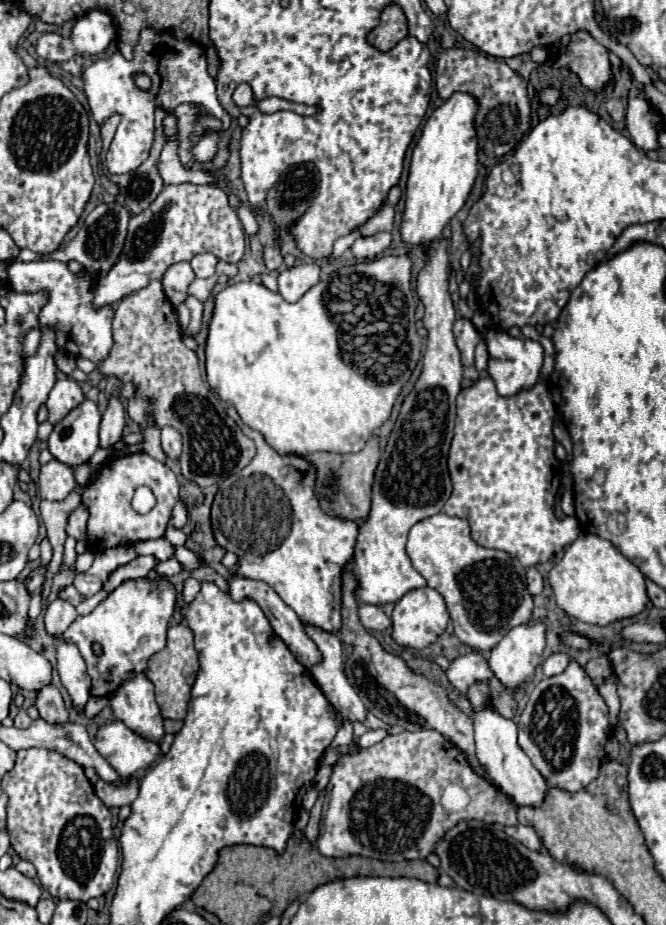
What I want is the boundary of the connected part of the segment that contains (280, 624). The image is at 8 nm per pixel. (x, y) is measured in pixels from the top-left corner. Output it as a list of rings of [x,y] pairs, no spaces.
[[[235,574],[235,576],[229,580],[229,596],[231,596],[231,600],[235,600],[235,602],[241,602],[241,600],[245,600],[245,598],[253,600],[253,602],[265,612],[265,616],[267,616],[267,620],[269,620],[273,632],[291,648],[291,652],[295,654],[295,658],[297,658],[305,668],[311,668],[311,666],[315,666],[315,664],[321,662],[321,652],[317,650],[315,642],[307,636],[307,632],[305,632],[305,628],[303,628],[299,616],[297,616],[291,608],[287,608],[287,604],[283,604],[283,600],[279,600],[279,596],[275,596],[275,590],[273,590],[269,584],[263,584],[263,582],[259,582],[259,580],[245,580],[245,578],[241,578],[241,576]]]

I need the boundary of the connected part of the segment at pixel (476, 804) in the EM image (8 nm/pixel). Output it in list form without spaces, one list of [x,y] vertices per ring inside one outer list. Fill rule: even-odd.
[[[421,730],[421,732],[401,732],[401,734],[389,734],[389,736],[385,736],[381,742],[377,742],[375,746],[371,746],[371,748],[367,748],[367,750],[363,750],[363,752],[359,752],[359,754],[341,754],[339,756],[339,760],[337,760],[337,764],[333,766],[333,774],[331,774],[331,778],[329,778],[329,784],[327,784],[327,790],[325,790],[325,802],[323,802],[323,814],[321,814],[321,824],[319,824],[319,838],[317,838],[317,848],[319,848],[319,852],[323,854],[323,856],[367,856],[367,858],[377,858],[377,860],[413,860],[413,858],[427,858],[433,850],[435,850],[435,846],[443,840],[443,836],[445,836],[445,832],[449,830],[449,828],[453,828],[455,824],[459,824],[461,820],[479,820],[479,822],[485,822],[485,824],[501,824],[501,826],[515,826],[517,824],[517,806],[515,806],[515,802],[513,800],[509,800],[501,790],[497,790],[497,796],[495,796],[495,786],[493,784],[489,784],[483,776],[479,776],[473,768],[471,768],[471,764],[469,764],[469,760],[465,758],[465,754],[453,744],[453,742],[449,742],[445,736],[441,736],[439,732],[435,732],[435,730]],[[455,782],[459,782],[459,786],[463,786],[463,788],[467,788],[467,792],[469,792],[469,796],[471,796],[471,802],[469,802],[469,808],[467,808],[467,812],[463,812],[463,814],[445,814],[443,812],[443,808],[441,808],[441,802],[439,802],[439,798],[441,798],[441,792],[443,792],[443,788],[447,786],[447,784],[455,784]]]

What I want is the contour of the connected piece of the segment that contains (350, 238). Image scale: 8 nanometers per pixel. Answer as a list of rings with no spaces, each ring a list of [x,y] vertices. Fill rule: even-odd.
[[[353,230],[351,234],[347,234],[347,236],[343,236],[343,238],[339,238],[337,242],[335,242],[335,248],[333,248],[333,254],[331,254],[331,258],[339,258],[347,248],[351,248],[351,244],[359,238],[361,234],[359,234],[359,230]]]

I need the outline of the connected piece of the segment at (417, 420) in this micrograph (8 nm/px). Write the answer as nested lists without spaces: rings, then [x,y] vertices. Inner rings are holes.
[[[445,238],[431,240],[425,246],[425,254],[427,254],[425,266],[417,274],[417,294],[425,306],[423,326],[427,328],[427,348],[423,354],[423,370],[421,370],[419,380],[415,382],[415,388],[403,400],[403,406],[399,410],[399,416],[397,416],[397,422],[389,436],[389,442],[385,446],[385,452],[381,454],[379,466],[375,470],[375,482],[371,488],[371,510],[369,510],[367,520],[363,520],[359,524],[353,558],[345,564],[347,568],[353,570],[357,582],[359,582],[359,586],[355,590],[357,600],[365,602],[365,604],[377,604],[377,606],[387,604],[387,602],[397,602],[407,592],[425,586],[423,576],[411,566],[411,560],[405,552],[407,532],[415,522],[441,512],[447,498],[451,496],[451,478],[447,472],[447,448],[451,444],[453,426],[455,426],[455,398],[461,390],[463,366],[461,366],[459,350],[457,350],[457,344],[455,344],[453,332],[451,332],[457,312],[455,312],[455,304],[449,294],[449,282],[447,282],[449,280],[447,240]]]

